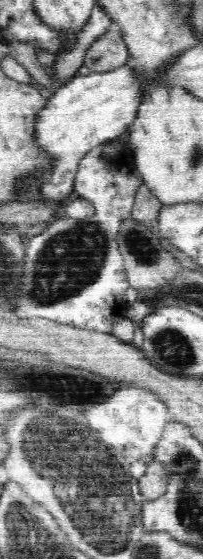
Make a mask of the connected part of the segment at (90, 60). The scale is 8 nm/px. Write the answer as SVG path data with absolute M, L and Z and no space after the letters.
M116 27L102 34L91 48L87 48L84 65L92 72L107 72L119 68L131 60L130 48Z

